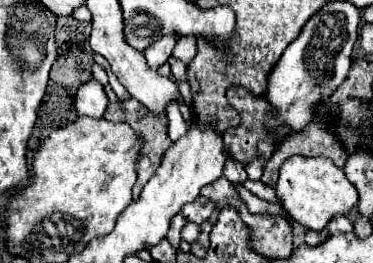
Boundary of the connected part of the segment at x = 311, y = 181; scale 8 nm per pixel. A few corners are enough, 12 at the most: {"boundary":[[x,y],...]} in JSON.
{"boundary":[[289,157],[275,193],[287,217],[321,231],[357,205],[327,157]]}

